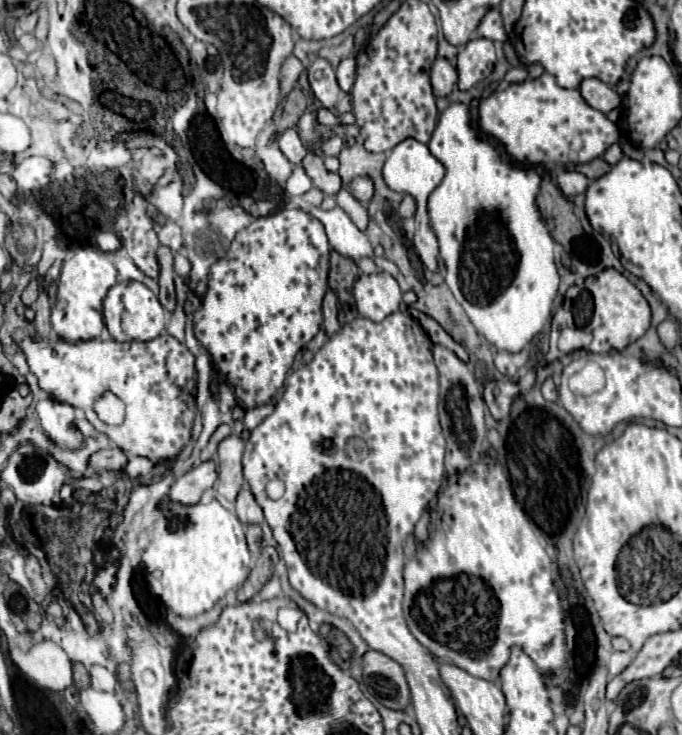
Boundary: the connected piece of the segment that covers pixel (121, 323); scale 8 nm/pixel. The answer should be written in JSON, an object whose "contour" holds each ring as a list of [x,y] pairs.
{"contour":[[[120,282],[106,294],[104,300],[104,324],[110,332],[110,336],[118,342],[132,342],[132,340],[152,340],[160,336],[166,328],[166,310],[162,308],[158,294],[154,294],[150,288],[146,288],[142,282]]]}

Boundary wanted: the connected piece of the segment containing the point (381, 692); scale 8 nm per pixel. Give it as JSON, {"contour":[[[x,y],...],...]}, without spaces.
{"contour":[[[368,650],[362,656],[362,680],[372,696],[384,706],[404,710],[410,704],[410,690],[404,670],[398,662],[384,656],[382,652]]]}

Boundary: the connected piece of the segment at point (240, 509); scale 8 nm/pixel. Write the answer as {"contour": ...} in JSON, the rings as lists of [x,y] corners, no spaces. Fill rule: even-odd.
{"contour":[[[244,488],[236,498],[236,514],[238,514],[238,518],[242,520],[244,526],[264,522],[262,508],[258,506],[258,502],[254,500],[254,496],[252,496],[252,492],[248,488]]]}

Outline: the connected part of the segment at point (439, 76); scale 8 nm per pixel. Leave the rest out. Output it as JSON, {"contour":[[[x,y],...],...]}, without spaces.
{"contour":[[[436,58],[434,66],[432,66],[432,72],[430,72],[430,80],[432,80],[432,90],[434,90],[434,96],[436,98],[442,98],[442,96],[448,96],[458,80],[458,72],[456,68],[446,60],[446,58]]]}

